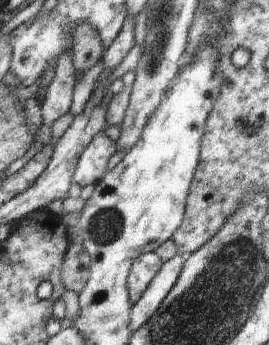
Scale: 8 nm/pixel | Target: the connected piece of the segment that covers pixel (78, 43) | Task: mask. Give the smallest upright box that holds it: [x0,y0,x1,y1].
[72,21,103,80]

